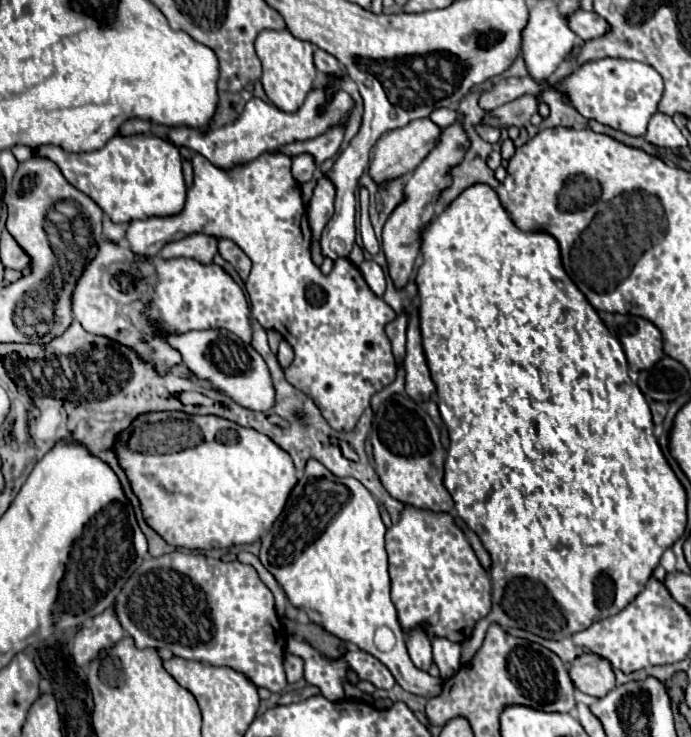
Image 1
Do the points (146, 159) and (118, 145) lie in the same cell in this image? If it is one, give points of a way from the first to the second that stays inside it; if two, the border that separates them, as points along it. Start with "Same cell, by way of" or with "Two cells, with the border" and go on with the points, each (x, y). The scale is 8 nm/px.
Same cell, by way of (146, 166), (137, 159)

